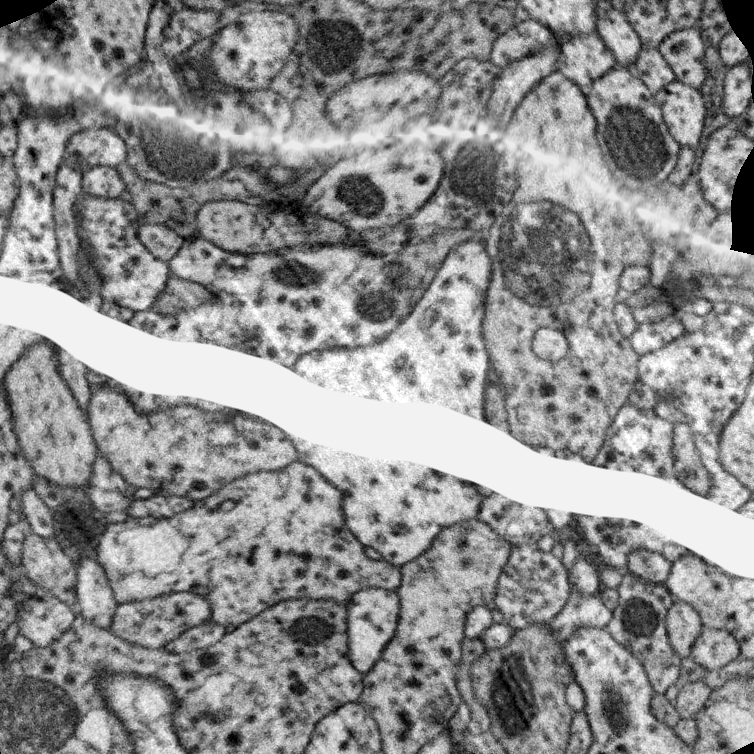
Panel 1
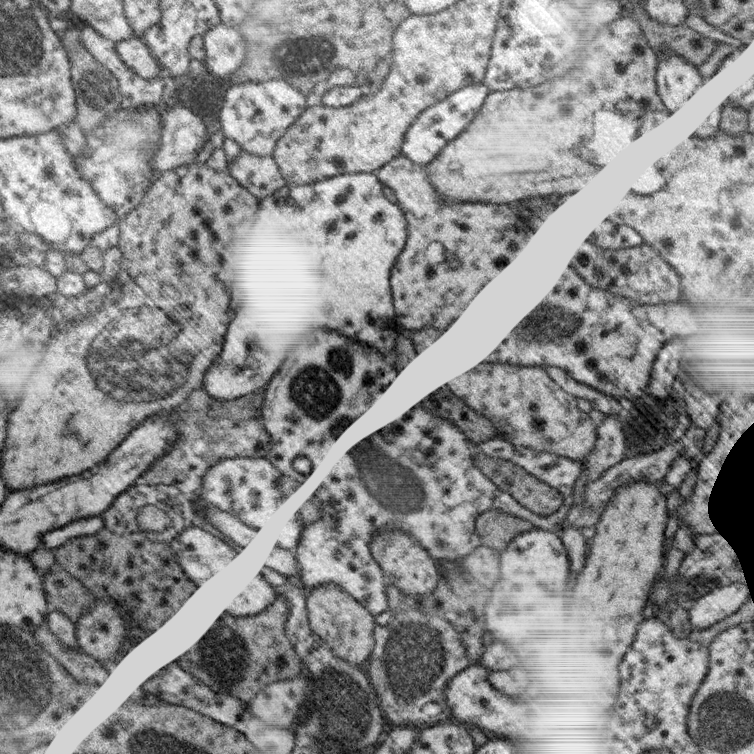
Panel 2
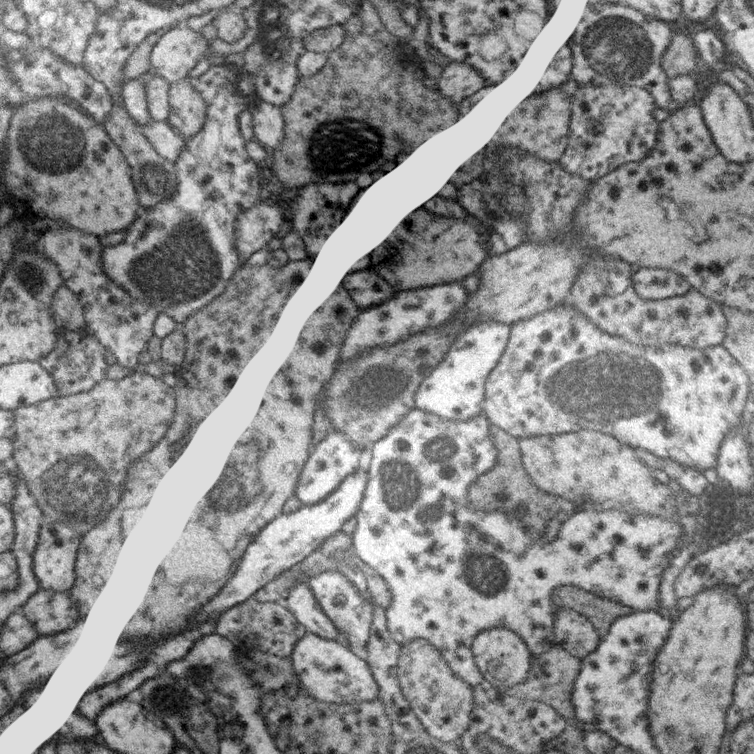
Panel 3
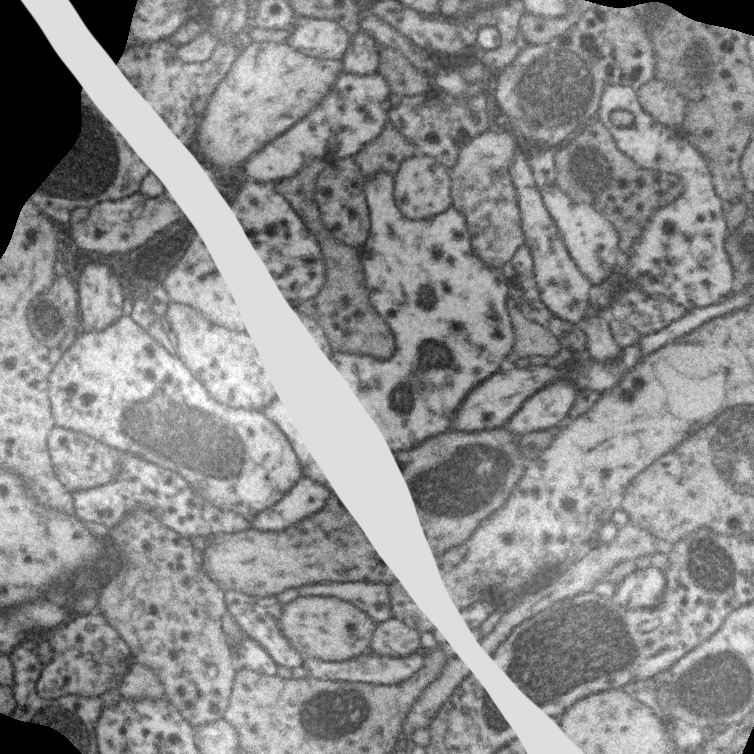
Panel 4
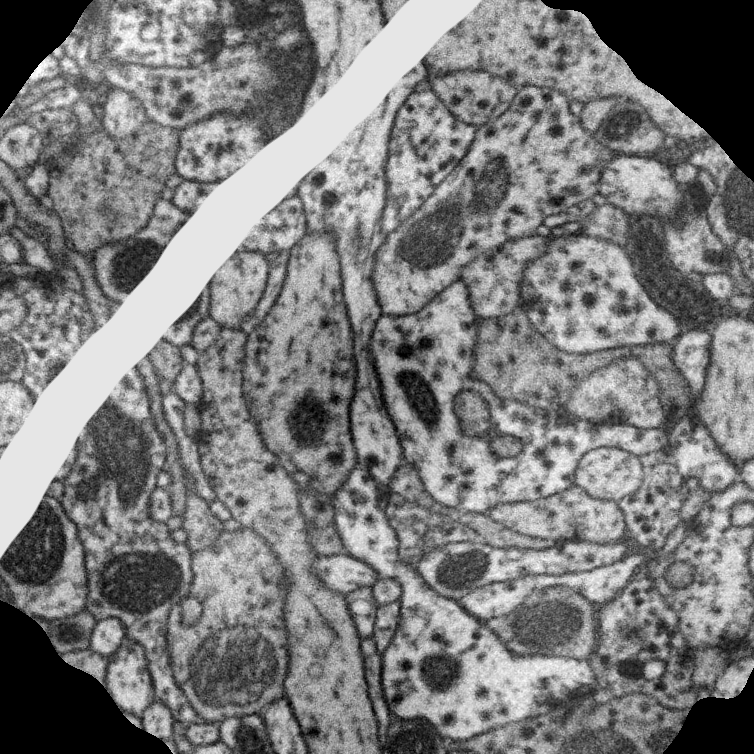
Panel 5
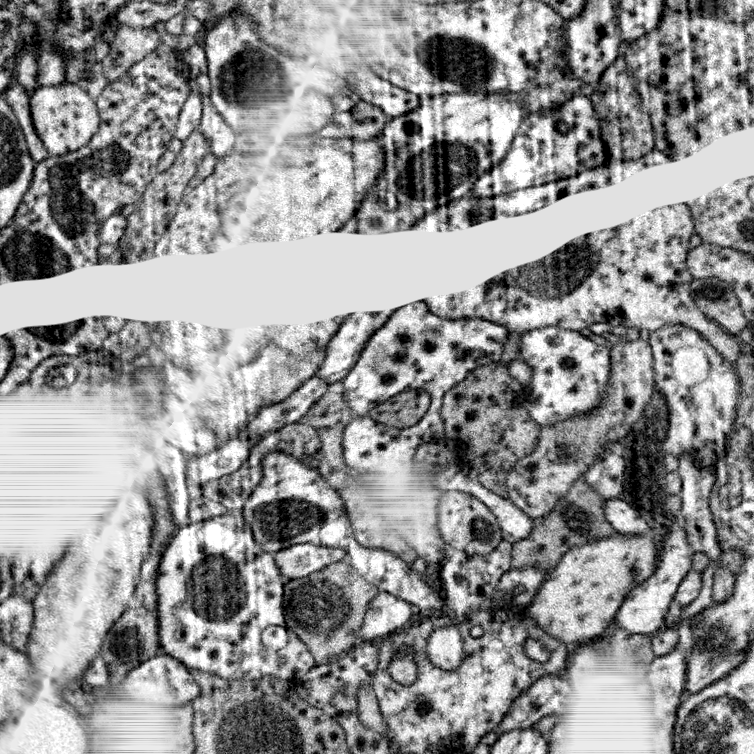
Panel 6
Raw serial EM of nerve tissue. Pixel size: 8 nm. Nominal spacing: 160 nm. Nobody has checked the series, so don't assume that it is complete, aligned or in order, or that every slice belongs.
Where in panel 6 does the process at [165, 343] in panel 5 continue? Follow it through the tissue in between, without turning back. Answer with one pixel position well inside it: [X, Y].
[154, 211]

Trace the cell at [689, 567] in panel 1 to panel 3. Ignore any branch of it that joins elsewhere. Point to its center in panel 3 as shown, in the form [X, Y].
[157, 90]

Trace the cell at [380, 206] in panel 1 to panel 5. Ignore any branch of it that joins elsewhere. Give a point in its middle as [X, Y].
[459, 569]

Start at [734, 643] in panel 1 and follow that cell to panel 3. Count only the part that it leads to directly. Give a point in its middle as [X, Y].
[178, 53]

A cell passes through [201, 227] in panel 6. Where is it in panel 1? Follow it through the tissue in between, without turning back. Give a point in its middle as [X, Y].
[555, 255]

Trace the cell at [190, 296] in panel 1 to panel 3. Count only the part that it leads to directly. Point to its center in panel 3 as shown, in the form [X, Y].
[601, 613]

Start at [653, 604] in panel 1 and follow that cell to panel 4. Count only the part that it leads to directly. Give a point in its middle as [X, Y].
[576, 646]

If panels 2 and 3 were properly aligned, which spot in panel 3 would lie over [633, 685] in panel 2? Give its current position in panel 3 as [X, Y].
[733, 752]

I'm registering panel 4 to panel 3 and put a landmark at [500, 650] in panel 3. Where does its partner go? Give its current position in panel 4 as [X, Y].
[416, 199]

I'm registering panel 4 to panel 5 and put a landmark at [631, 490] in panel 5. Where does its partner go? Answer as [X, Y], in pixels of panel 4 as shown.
[432, 156]

